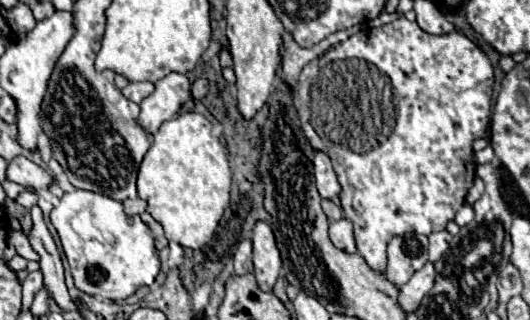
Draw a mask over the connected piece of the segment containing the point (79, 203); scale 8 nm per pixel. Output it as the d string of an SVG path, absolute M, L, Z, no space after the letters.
M71 189L53 207L51 223L61 237L75 287L83 293L123 301L137 289L155 281L159 273L159 255L151 231L139 215L125 215L119 201L99 193Z

